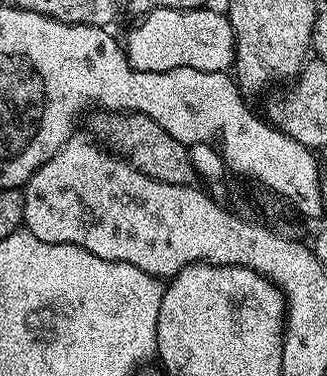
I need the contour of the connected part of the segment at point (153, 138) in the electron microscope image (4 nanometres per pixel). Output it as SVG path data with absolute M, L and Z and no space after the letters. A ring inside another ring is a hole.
M140 112L122 114L99 114L92 122L90 131L100 145L106 146L117 156L122 156L141 174L166 184L194 185L197 173L191 161L191 149L186 144L177 142L152 116Z

